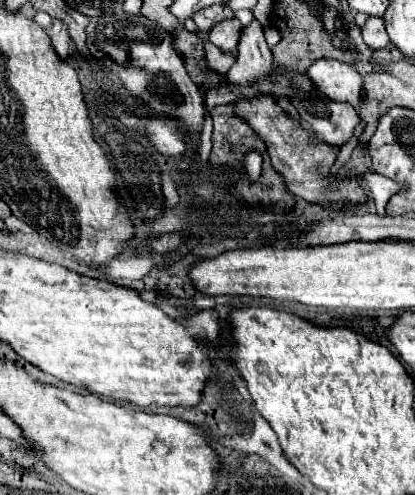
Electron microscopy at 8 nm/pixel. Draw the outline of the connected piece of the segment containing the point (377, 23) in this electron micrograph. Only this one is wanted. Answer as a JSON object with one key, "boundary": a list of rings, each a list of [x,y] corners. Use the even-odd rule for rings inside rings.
{"boundary":[[[369,18],[365,22],[365,26],[361,28],[361,34],[363,34],[363,40],[369,48],[373,50],[379,50],[379,48],[385,48],[389,44],[389,36],[385,32],[385,24],[383,24],[383,18]]]}

